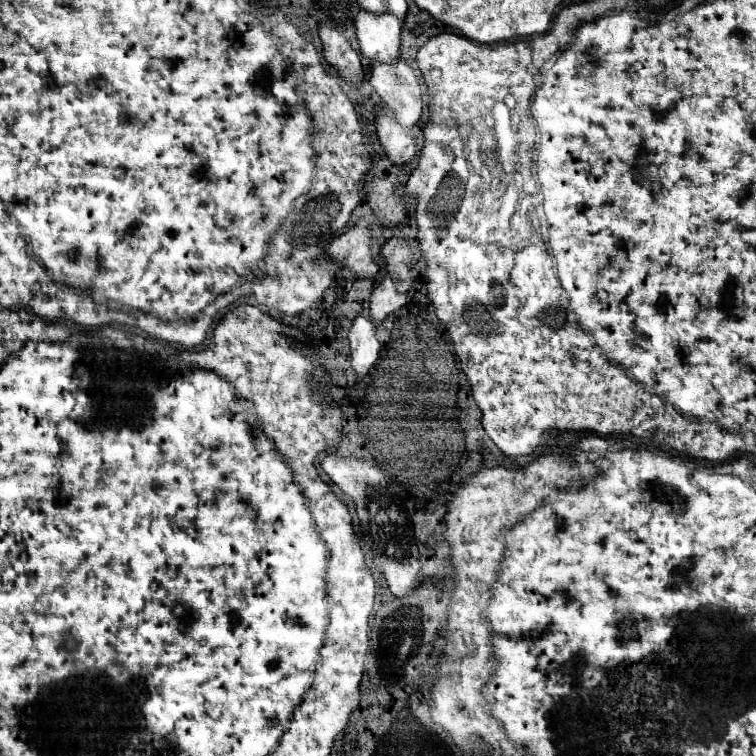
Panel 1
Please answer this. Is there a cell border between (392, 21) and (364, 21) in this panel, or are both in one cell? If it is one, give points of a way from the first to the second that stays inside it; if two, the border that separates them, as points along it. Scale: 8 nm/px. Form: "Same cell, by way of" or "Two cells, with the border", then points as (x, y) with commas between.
Same cell, by way of (379, 29)

